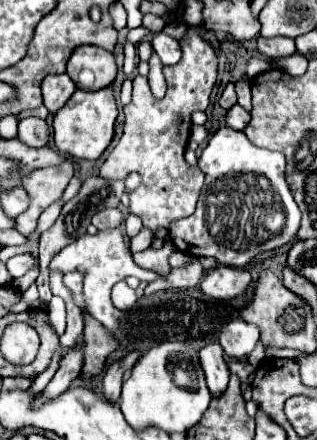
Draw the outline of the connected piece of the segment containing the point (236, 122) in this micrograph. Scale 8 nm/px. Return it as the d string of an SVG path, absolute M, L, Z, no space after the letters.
M234 105L228 115L226 115L226 125L230 129L236 129L236 131L242 131L246 125L250 123L250 113L244 111L240 105Z

